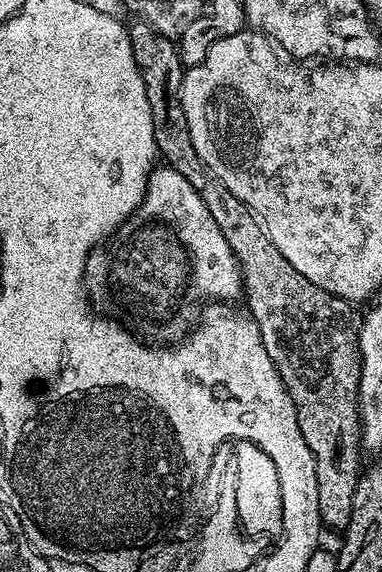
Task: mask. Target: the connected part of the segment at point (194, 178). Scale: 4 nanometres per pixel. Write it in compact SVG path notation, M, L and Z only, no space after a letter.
M133 21L128 24L131 49L135 53L135 65L145 82L147 89L147 105L151 105L151 121L155 133L155 145L158 156L168 166L174 167L203 197L203 205L215 217L215 225L227 237L227 245L237 255L237 263L241 266L241 282L243 293L249 297L248 314L259 329L259 337L263 349L267 349L267 357L275 365L291 401L295 405L295 413L299 421L299 433L303 433L303 441L307 441L310 455L315 457L315 477L319 485L319 513L322 524L326 528L334 527L337 533L344 532L345 526L351 521L351 509L357 481L362 474L361 455L363 444L361 441L361 414L357 408L357 394L361 380L361 350L359 349L359 333L361 332L362 316L357 315L358 308L348 299L340 299L307 281L299 269L293 268L291 261L275 249L271 237L265 232L260 219L254 215L252 209L243 205L227 185L223 185L199 161L199 153L195 153L195 145L191 145L191 137L187 129L187 113L183 113L181 100L181 82L185 80L186 68L181 62L181 52L178 44L172 38L159 33L151 24L144 21Z

